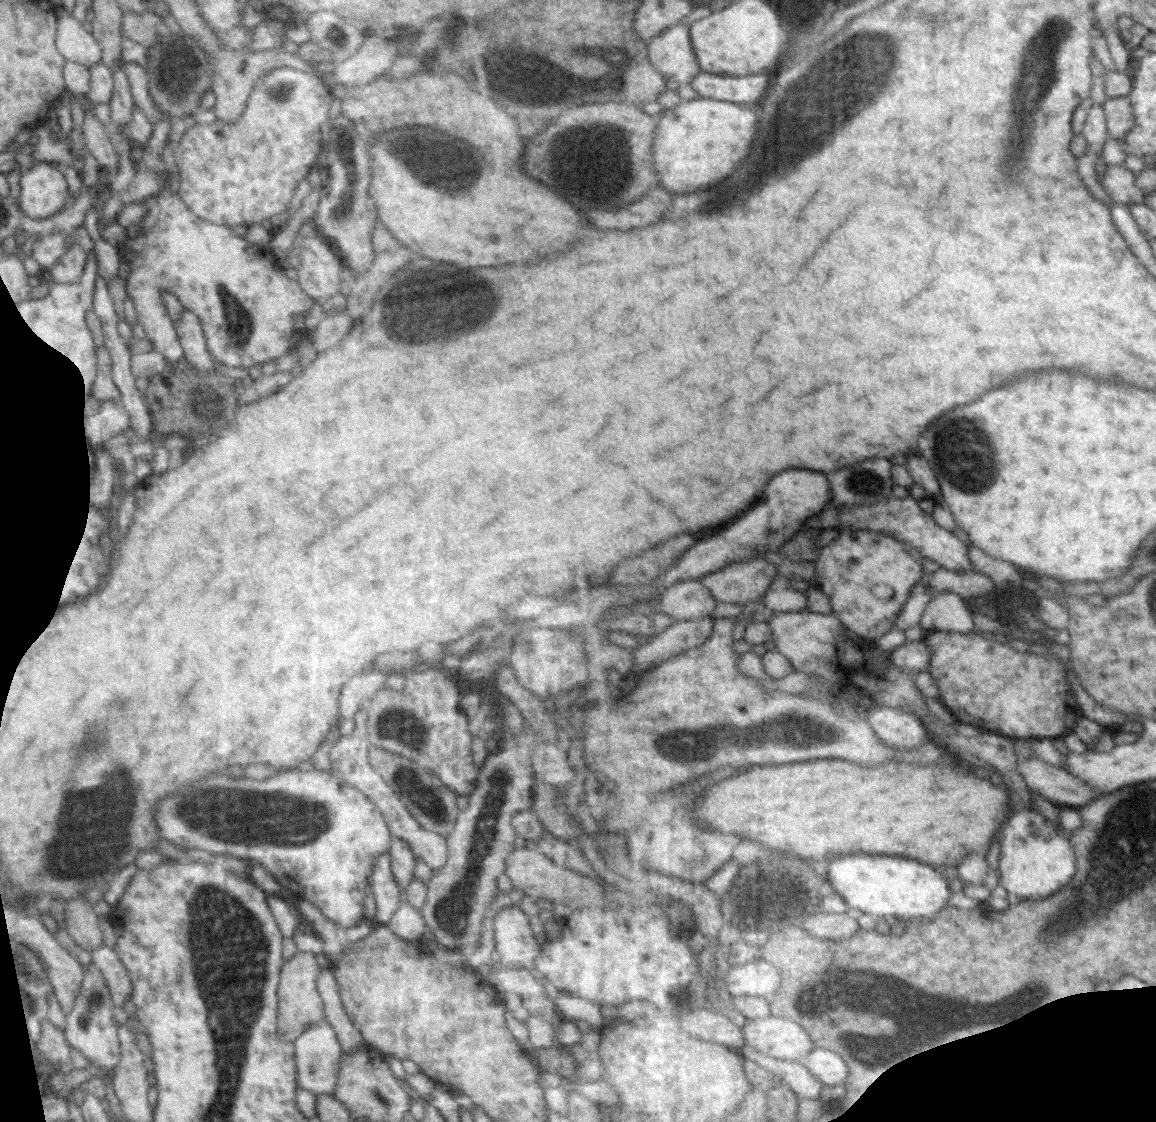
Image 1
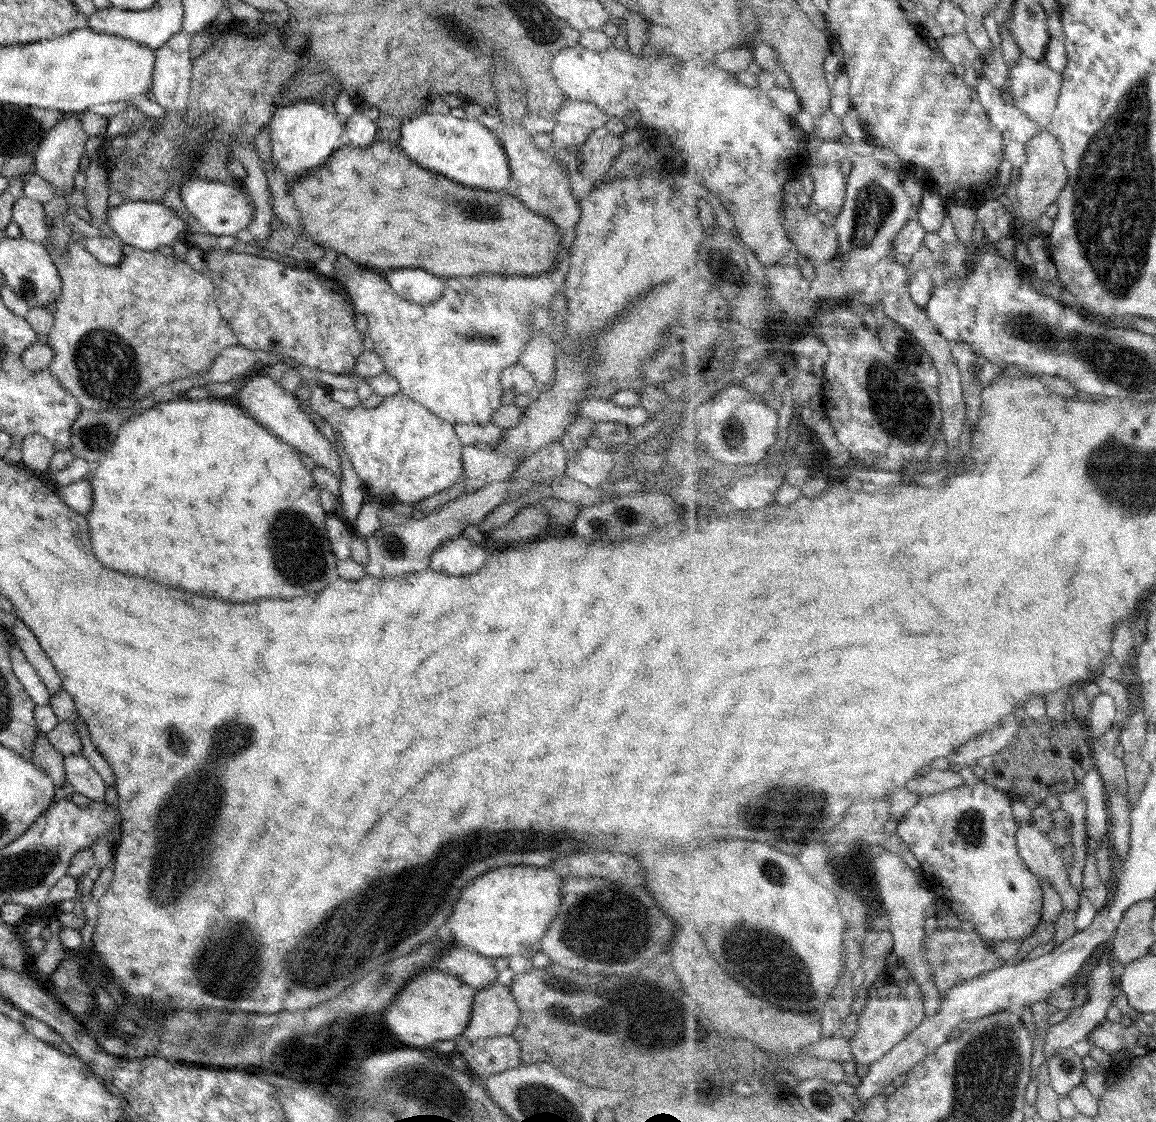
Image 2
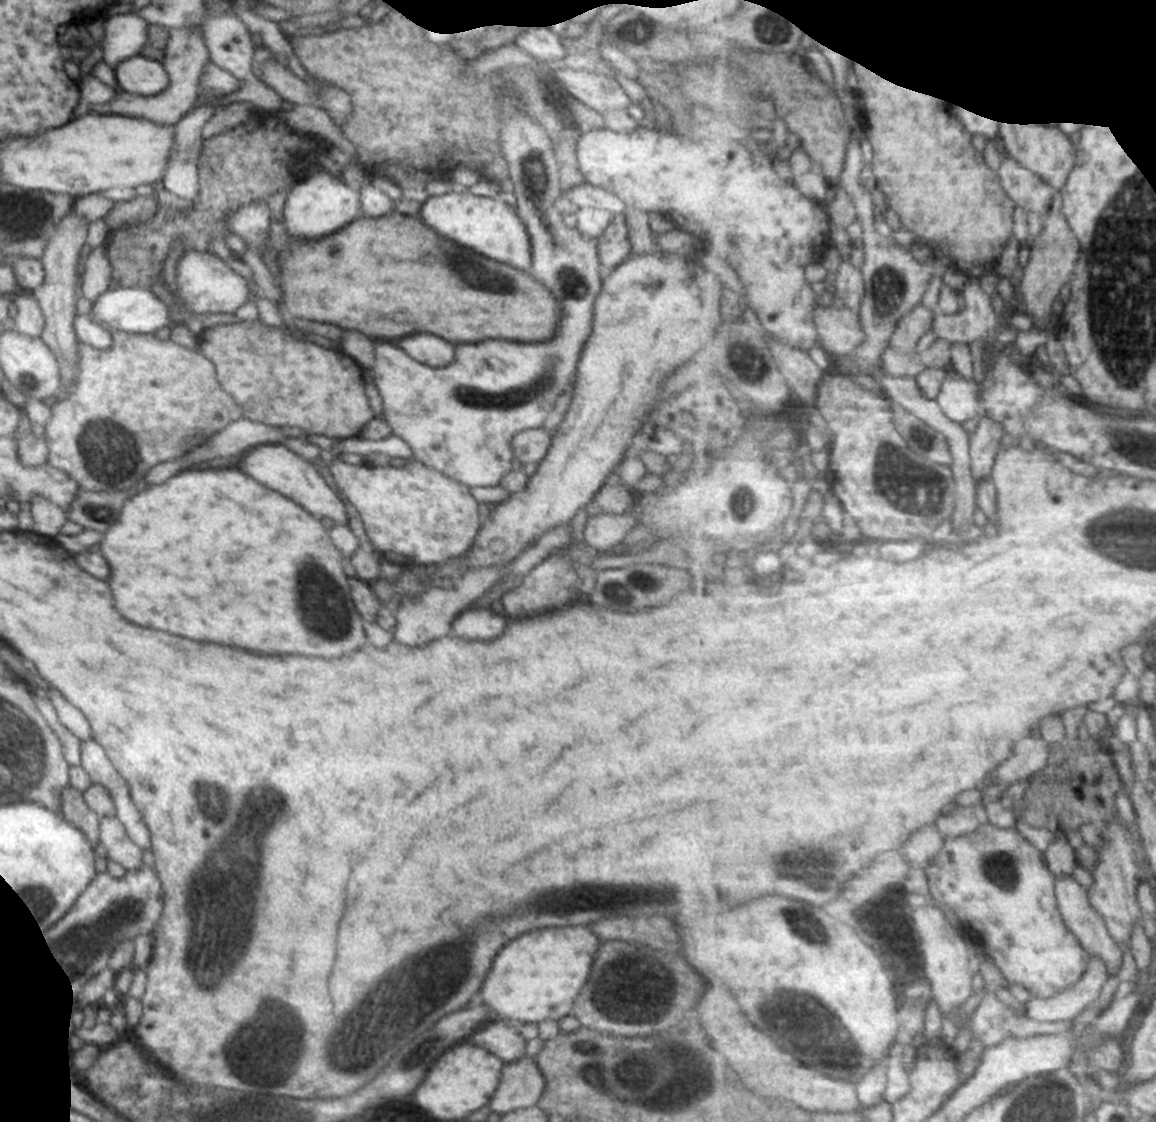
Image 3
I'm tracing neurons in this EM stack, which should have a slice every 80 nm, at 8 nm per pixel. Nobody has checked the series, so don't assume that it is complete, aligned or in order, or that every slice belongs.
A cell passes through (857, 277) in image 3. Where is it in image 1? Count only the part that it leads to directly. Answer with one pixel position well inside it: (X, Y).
(511, 932)

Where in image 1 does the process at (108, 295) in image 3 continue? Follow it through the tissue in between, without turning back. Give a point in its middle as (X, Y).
(1155, 753)

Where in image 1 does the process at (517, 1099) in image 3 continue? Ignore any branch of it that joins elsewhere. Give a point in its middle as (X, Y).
(670, 51)

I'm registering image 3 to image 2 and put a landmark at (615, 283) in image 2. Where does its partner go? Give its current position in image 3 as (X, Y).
(631, 360)

